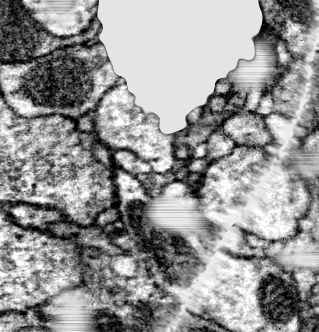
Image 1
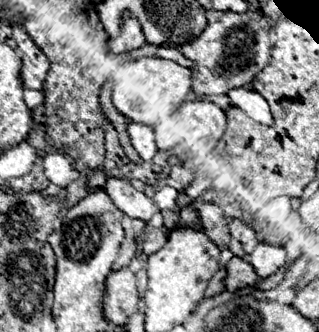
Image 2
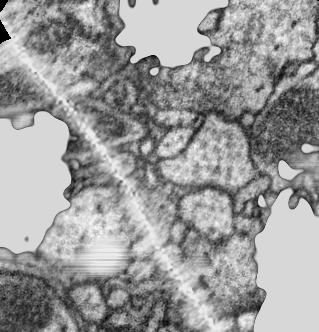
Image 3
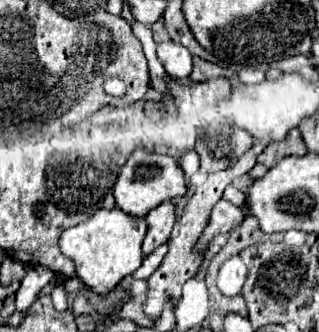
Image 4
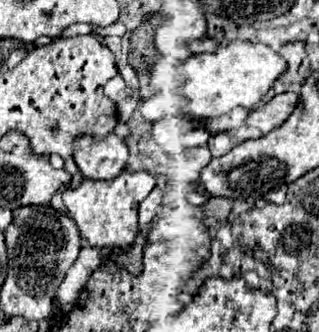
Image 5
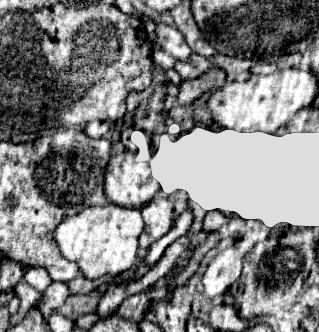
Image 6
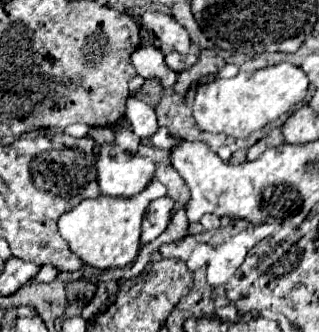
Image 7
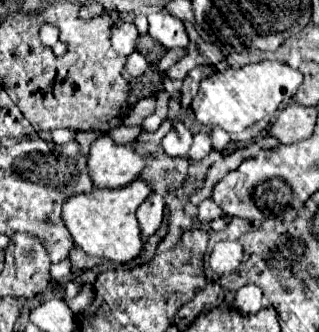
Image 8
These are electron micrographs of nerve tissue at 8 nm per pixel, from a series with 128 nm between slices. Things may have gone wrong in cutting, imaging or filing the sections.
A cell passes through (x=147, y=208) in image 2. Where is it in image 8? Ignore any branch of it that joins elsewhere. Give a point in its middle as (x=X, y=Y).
(x=208, y=210)

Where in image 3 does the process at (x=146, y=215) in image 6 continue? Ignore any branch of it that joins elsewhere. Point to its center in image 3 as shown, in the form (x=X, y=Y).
(x=175, y=139)

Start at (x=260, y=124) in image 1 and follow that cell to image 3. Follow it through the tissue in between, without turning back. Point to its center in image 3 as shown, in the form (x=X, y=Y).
(x=137, y=271)

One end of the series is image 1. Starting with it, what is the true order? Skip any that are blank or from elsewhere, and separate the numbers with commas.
1, 3, 5, 2, 8, 7, 6, 4

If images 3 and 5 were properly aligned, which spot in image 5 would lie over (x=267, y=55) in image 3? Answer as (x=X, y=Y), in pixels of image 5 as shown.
(x=91, y=311)

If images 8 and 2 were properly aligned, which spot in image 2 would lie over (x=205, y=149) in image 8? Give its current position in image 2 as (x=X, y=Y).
(x=150, y=217)

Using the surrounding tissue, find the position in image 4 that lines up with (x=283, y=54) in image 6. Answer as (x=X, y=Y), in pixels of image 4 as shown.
(x=278, y=55)

